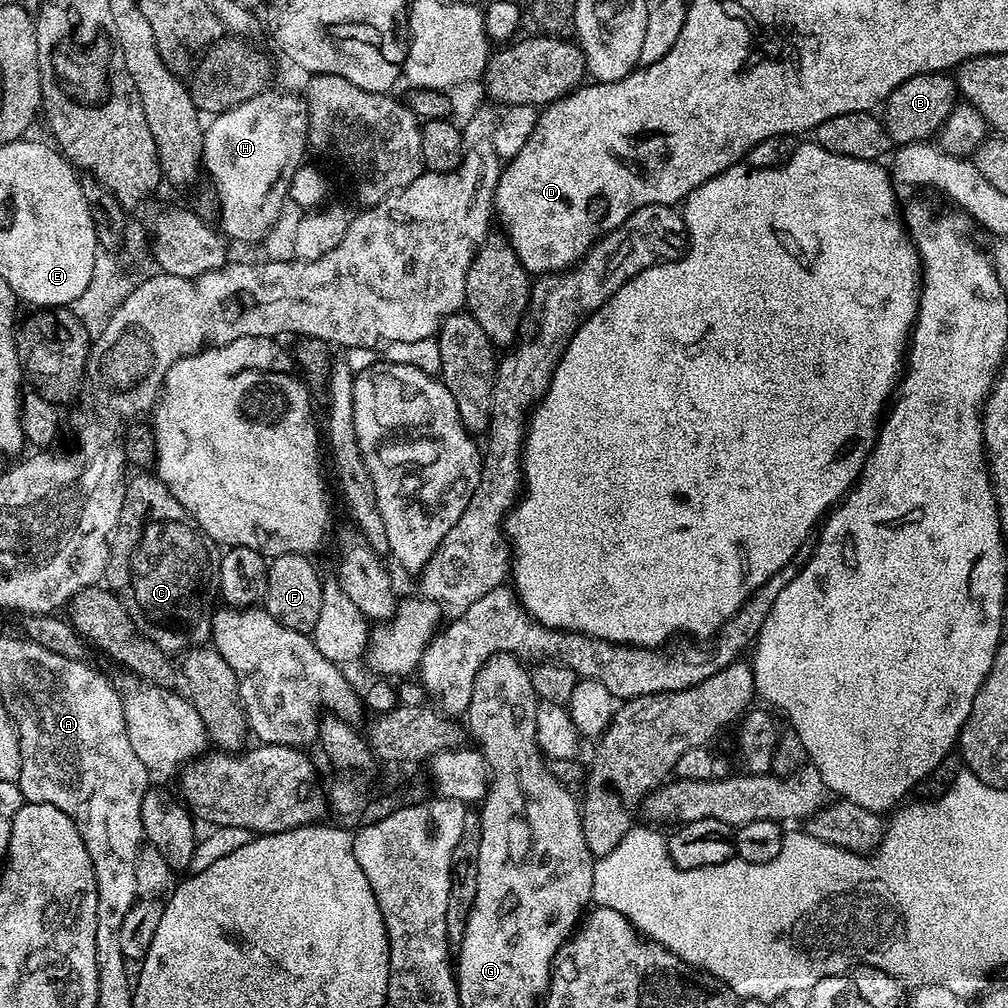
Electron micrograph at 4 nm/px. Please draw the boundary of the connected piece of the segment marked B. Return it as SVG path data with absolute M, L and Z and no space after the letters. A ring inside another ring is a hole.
M927 72L907 79L884 102L882 119L893 143L901 146L931 139L958 103L959 88L949 73Z

